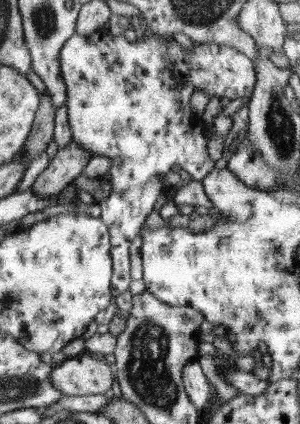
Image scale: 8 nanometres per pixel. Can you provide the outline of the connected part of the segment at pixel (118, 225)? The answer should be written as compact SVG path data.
M97 30L85 37L77 35L71 36L61 48L59 52L59 63L61 63L61 75L67 88L67 113L68 123L72 133L72 141L79 143L83 149L87 149L93 157L109 157L111 159L110 183L112 192L99 206L100 219L107 225L110 234L111 256L113 278L111 284L111 299L115 299L117 295L129 290L129 284L132 280L130 277L130 246L131 243L138 237L142 231L142 226L147 220L147 217L154 211L156 203L143 203L143 195L149 193L151 189L155 189L151 183L157 175L165 175L169 173L173 165L179 165L191 175L193 180L202 180L214 167L215 162L211 161L208 153L208 142L205 134L201 132L201 127L197 124L197 115L191 109L190 99L196 89L204 90L210 97L216 96L219 98L227 97L230 100L239 99L239 97L250 97L255 87L255 66L253 60L249 59L247 55L239 53L235 48L229 46L220 46L214 43L197 44L191 47L189 51L185 51L174 40L173 35L161 35L154 33L153 36L145 36L144 39L137 39L134 42L129 42L125 37L119 35L114 36L110 32L104 30Z

